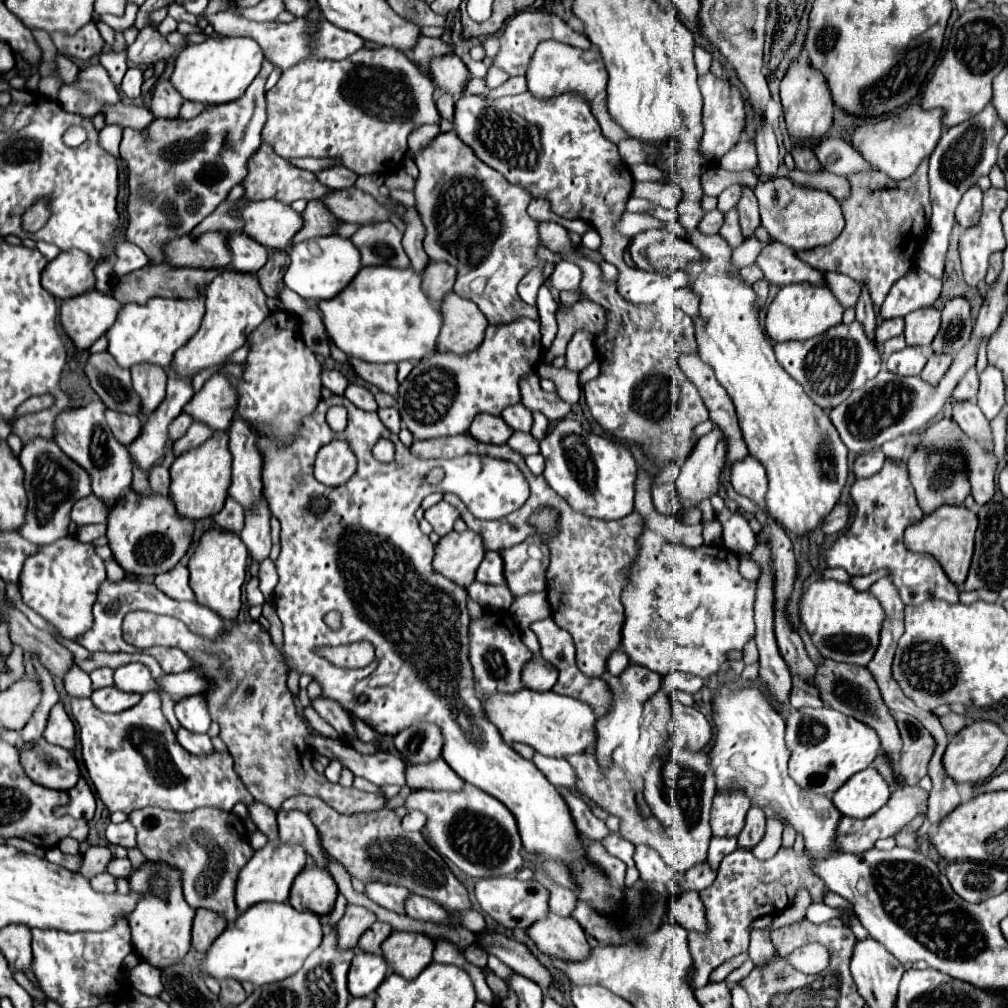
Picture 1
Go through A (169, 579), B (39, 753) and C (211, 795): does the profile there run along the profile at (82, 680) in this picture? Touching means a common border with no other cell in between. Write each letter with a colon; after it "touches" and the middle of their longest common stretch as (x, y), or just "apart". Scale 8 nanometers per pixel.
A: apart
B: apart
C: touches (79, 698)

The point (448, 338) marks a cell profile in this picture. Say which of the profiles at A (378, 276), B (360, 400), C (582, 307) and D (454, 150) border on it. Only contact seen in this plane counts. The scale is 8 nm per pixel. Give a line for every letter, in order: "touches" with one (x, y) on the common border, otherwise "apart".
A: touches (440, 326)
B: apart
C: apart
D: touches (474, 303)

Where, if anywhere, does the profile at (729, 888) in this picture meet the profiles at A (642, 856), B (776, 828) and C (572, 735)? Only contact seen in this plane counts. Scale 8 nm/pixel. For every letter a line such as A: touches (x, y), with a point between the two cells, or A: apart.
A: apart
B: touches (767, 857)
C: apart

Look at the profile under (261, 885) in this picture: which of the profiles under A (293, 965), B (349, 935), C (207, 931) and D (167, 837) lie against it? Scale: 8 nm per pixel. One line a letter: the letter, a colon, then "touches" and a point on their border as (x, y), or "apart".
A: touches (263, 901)
B: apart
C: apart
D: touches (236, 882)

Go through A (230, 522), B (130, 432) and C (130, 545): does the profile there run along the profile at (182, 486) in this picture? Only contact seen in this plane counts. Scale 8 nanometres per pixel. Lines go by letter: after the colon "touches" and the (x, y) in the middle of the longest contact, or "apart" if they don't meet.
A: touches (221, 509)
B: apart
C: touches (178, 512)

